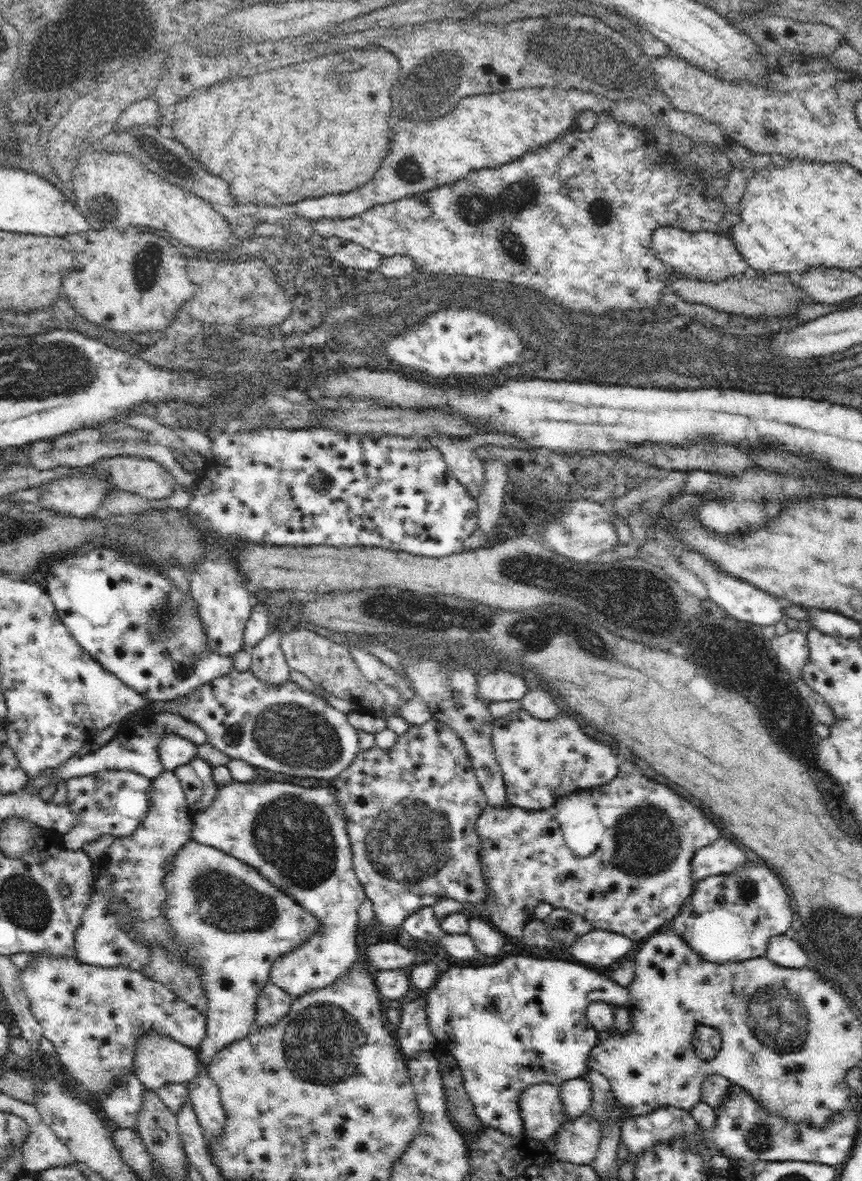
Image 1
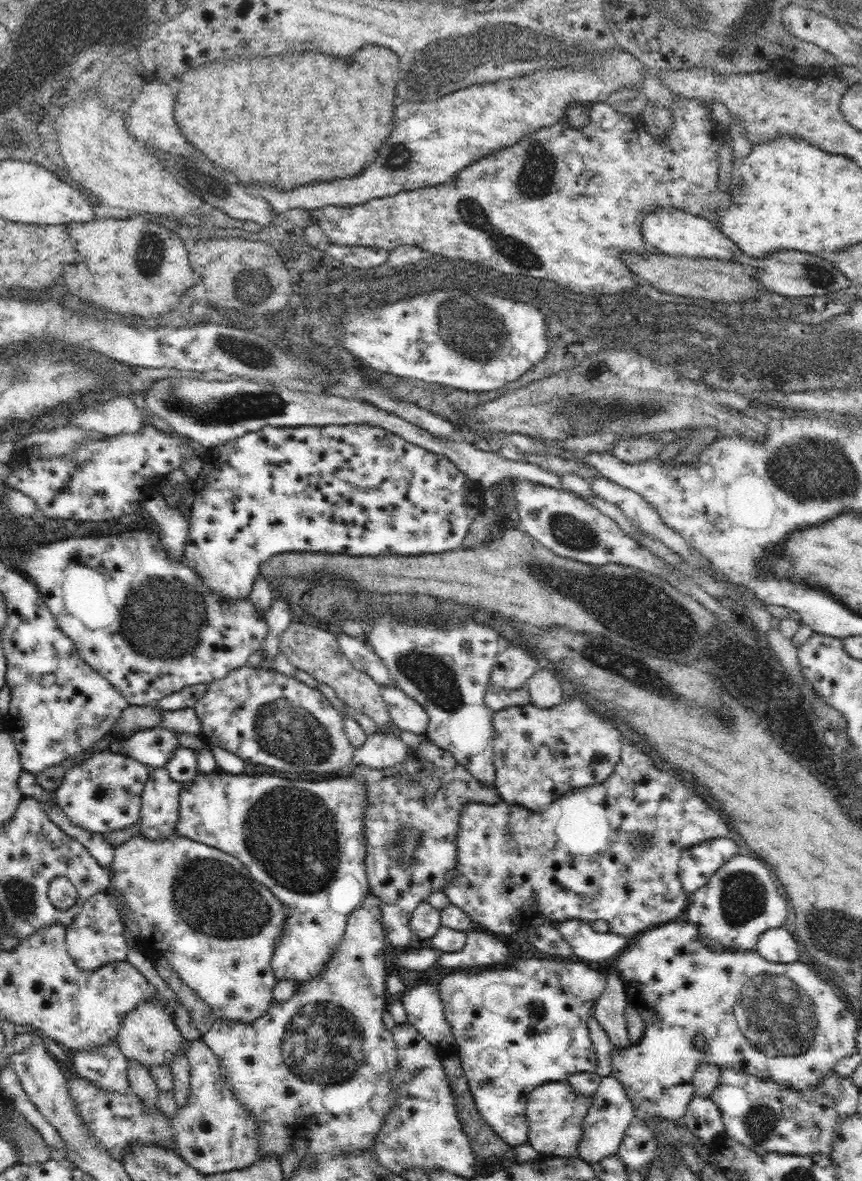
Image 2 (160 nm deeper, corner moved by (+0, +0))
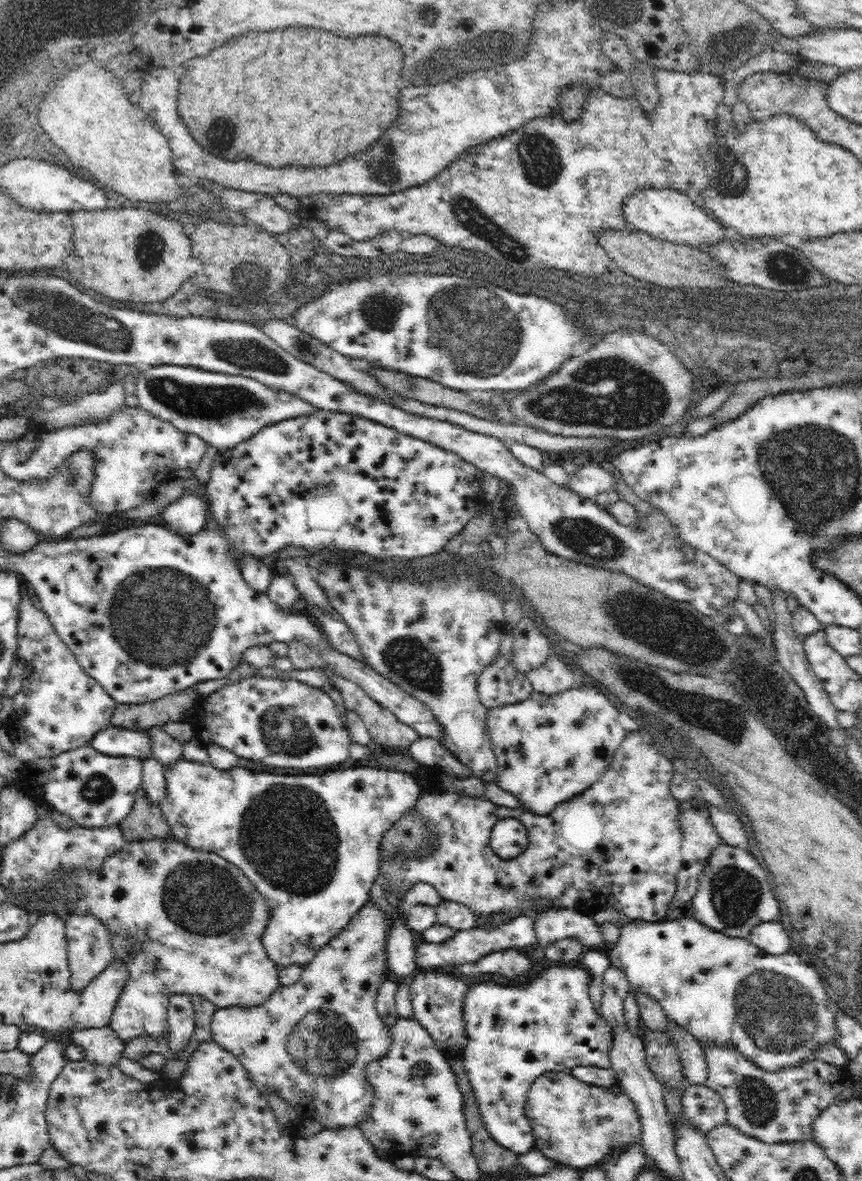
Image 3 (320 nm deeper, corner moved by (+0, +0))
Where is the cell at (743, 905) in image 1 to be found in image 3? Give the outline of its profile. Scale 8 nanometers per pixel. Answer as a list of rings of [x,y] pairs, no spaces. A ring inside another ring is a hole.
[[[722,839],[719,845],[710,853],[704,870],[699,876],[697,893],[690,902],[694,910],[694,918],[698,919],[700,923],[726,934],[726,936],[746,939],[756,925],[780,917],[780,914],[778,914],[780,912],[778,896],[772,892],[774,887],[768,883],[766,870],[762,866],[766,868],[761,860],[758,860],[758,856],[752,854],[752,851],[735,848]]]

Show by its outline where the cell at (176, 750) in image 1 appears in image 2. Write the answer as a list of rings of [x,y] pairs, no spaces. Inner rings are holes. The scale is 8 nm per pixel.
[[[162,726],[134,731],[114,742],[111,746],[115,751],[142,762],[148,770],[164,767],[173,750],[180,747],[174,732]]]

